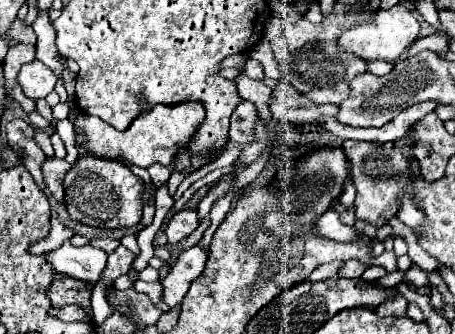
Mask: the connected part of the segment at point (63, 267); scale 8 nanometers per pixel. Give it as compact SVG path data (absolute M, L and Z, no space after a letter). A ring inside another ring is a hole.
M64 242L54 252L48 252L48 262L56 268L56 272L94 284L106 266L106 258L108 254L100 248L92 248L92 246L76 248L68 242Z

